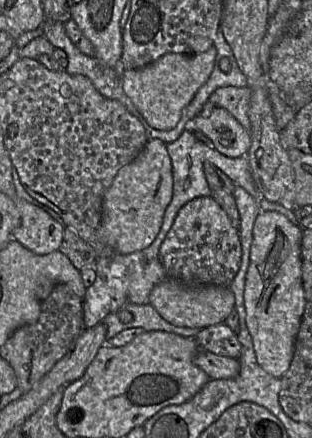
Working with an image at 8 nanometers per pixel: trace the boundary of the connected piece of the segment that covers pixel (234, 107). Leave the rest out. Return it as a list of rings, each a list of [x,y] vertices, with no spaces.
[[[248,86],[220,87],[211,94],[202,111],[211,111],[215,107],[224,108],[250,132],[251,123],[248,115],[250,97],[251,89]]]

